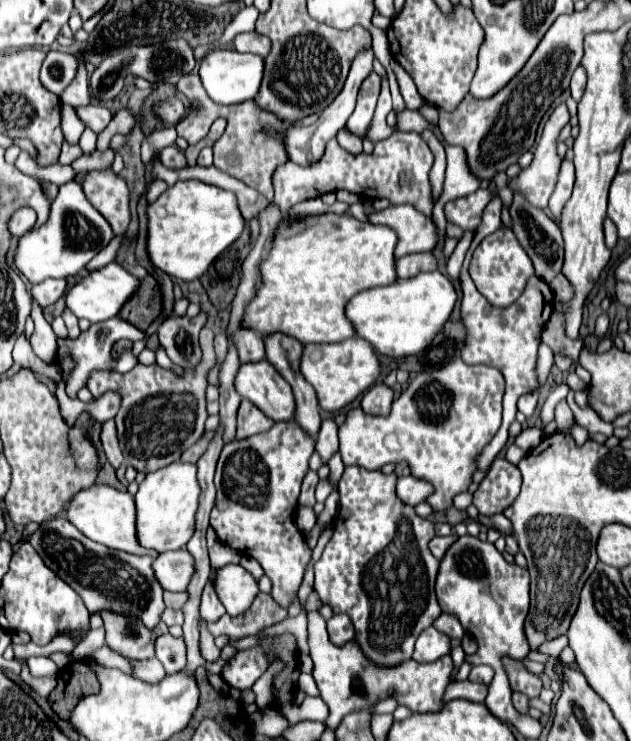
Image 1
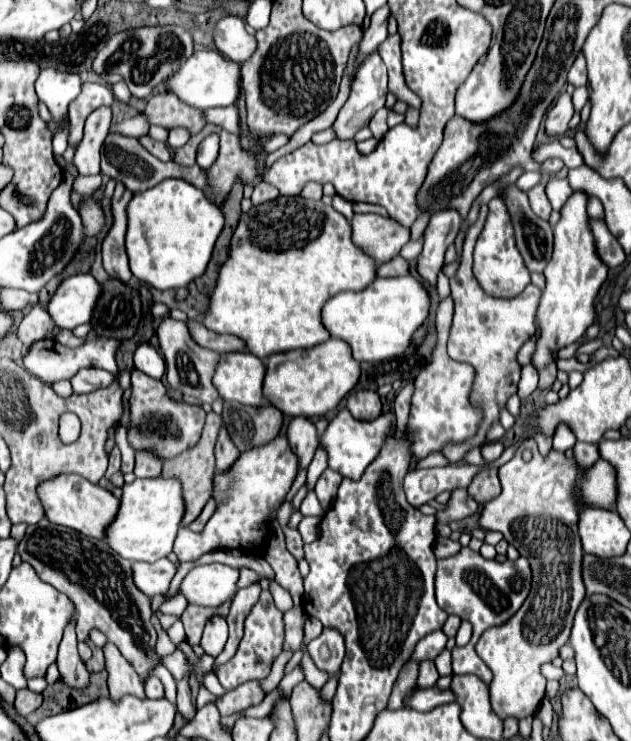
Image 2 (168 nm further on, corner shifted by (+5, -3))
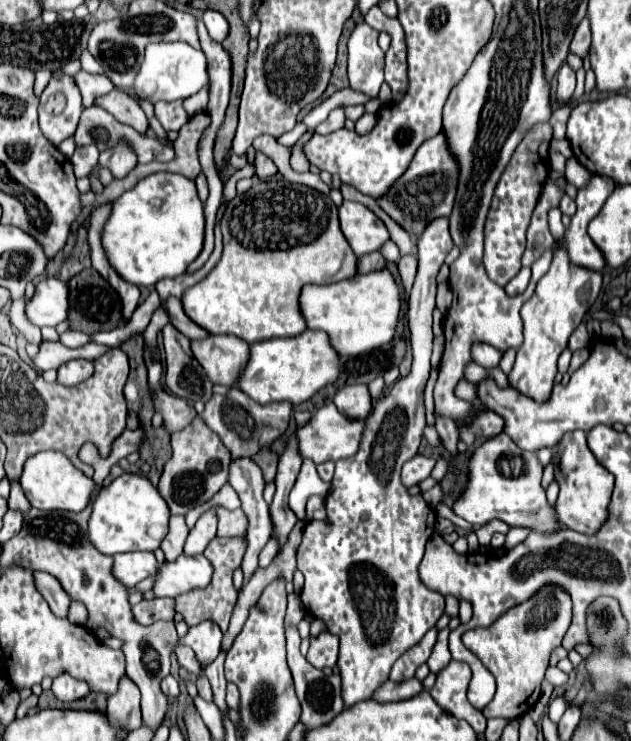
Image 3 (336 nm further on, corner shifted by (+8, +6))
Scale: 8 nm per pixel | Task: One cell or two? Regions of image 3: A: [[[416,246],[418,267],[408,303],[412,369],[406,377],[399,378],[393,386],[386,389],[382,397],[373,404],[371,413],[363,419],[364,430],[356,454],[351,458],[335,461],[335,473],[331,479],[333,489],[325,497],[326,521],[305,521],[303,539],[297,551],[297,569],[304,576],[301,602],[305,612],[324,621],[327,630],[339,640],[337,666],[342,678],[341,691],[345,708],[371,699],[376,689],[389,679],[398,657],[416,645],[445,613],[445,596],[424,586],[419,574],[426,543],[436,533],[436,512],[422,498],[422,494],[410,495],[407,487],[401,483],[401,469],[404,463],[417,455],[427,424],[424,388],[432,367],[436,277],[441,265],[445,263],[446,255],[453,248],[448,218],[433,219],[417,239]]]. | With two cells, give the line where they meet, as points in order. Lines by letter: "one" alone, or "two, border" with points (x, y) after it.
A: one

